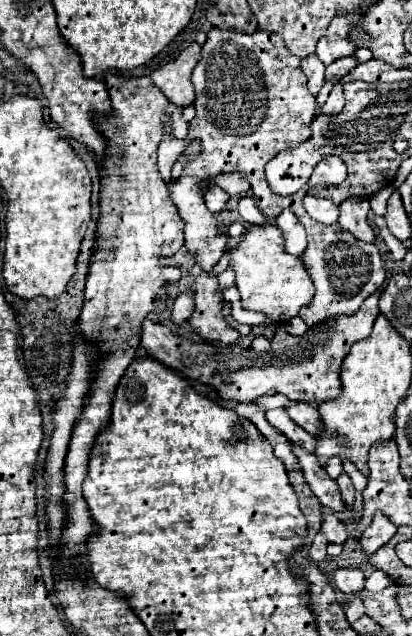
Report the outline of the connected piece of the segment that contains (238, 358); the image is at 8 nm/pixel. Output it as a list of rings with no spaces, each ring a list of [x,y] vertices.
[[[381,292],[371,294],[355,316],[331,318],[323,324],[309,328],[303,336],[291,336],[279,330],[271,340],[273,354],[269,356],[241,344],[197,344],[183,336],[171,334],[167,326],[155,324],[151,320],[143,322],[141,346],[147,350],[149,356],[163,362],[167,368],[177,370],[185,378],[197,380],[215,390],[221,400],[251,402],[259,396],[279,392],[293,402],[321,404],[341,394],[341,362],[345,360],[345,354],[349,354],[355,342],[365,340],[371,334],[373,322],[379,316],[379,294]]]

